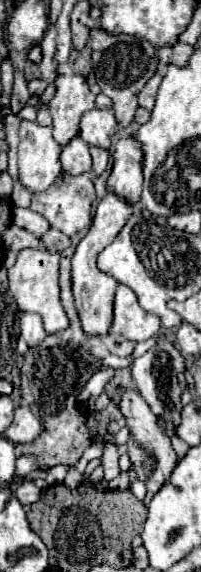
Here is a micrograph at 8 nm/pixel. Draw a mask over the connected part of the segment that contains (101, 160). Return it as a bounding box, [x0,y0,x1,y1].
[91,146,109,176]

